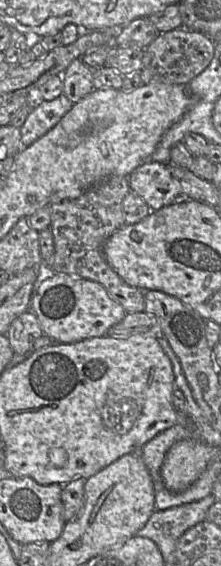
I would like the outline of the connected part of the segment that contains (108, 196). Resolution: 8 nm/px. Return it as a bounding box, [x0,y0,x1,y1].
[50,176,145,313]

